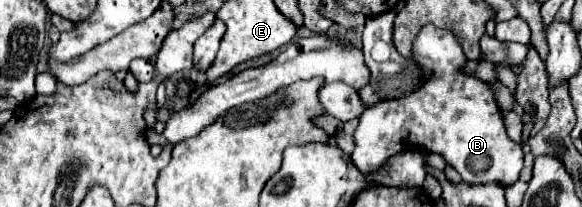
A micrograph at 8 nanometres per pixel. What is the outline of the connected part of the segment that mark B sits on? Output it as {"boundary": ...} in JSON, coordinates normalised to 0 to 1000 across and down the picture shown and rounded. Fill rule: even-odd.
{"boundary":[[[734,116],[730,145],[723,135],[710,193],[706,290],[730,329],[737,386],[699,473],[658,483],[624,541],[607,647],[610,725],[603,773],[613,821],[637,850],[672,754],[696,734],[696,705],[711,725],[725,705],[730,734],[765,754],[768,792],[775,792],[802,889],[861,879],[878,899],[888,879],[899,812],[899,725],[871,657],[847,435],[830,386],[802,367],[792,338],[802,309],[802,271],[778,145],[761,145],[744,116]]]}

